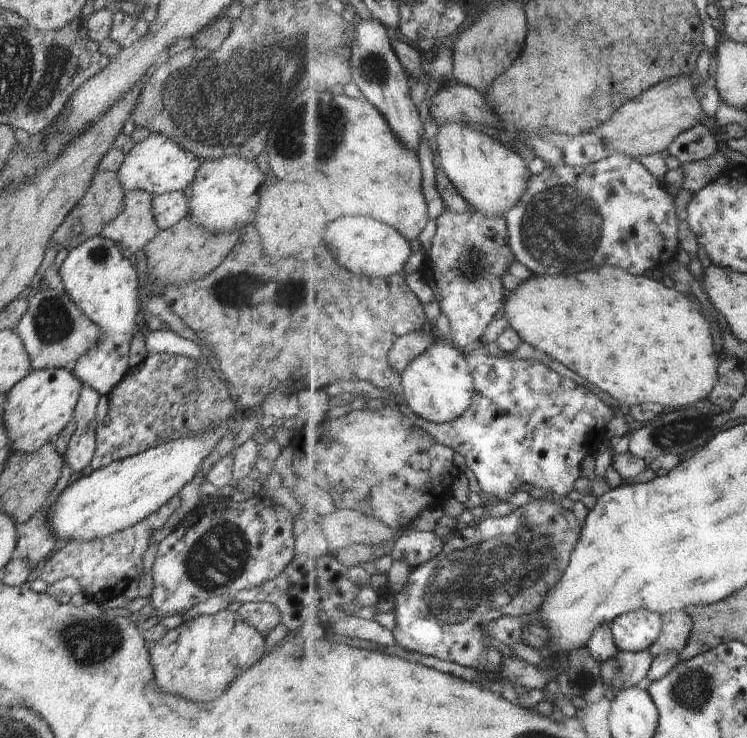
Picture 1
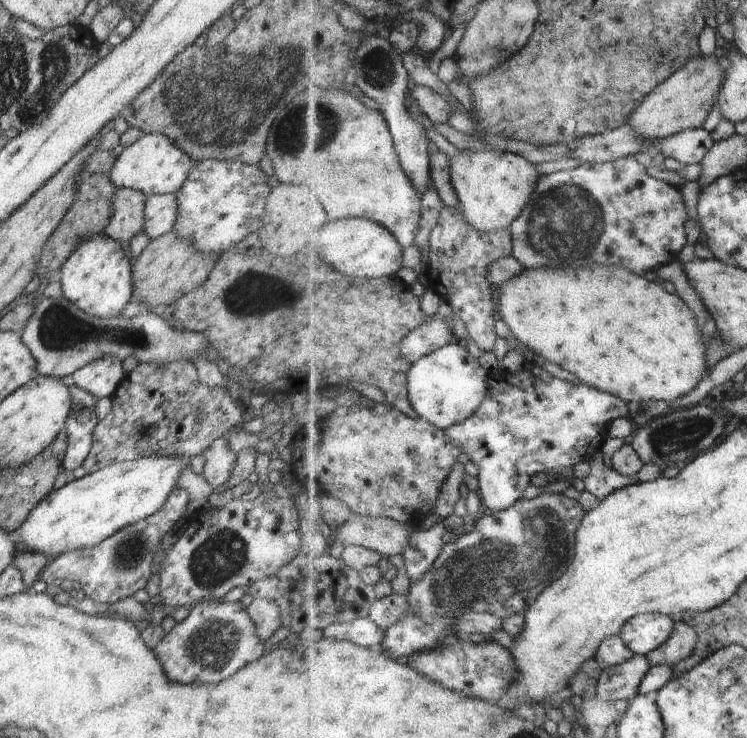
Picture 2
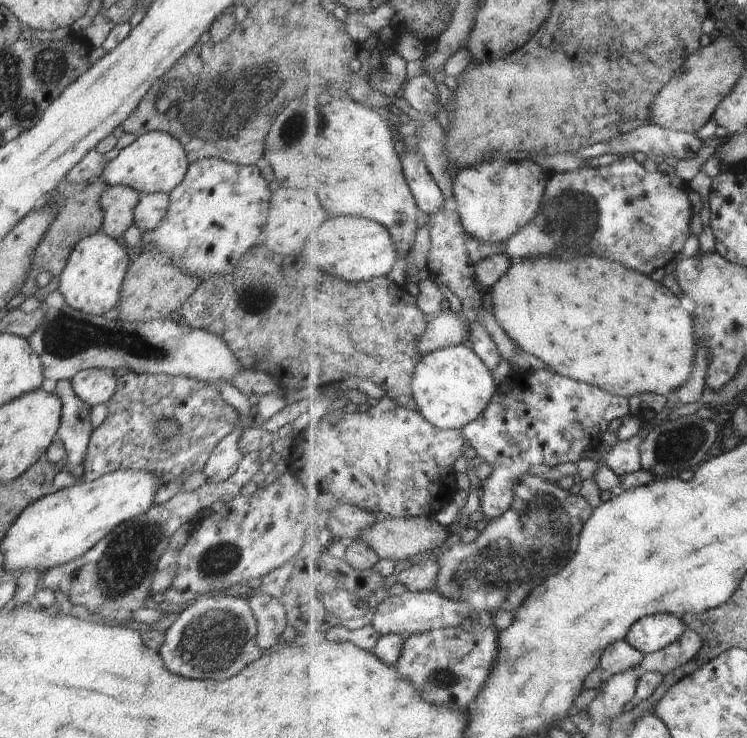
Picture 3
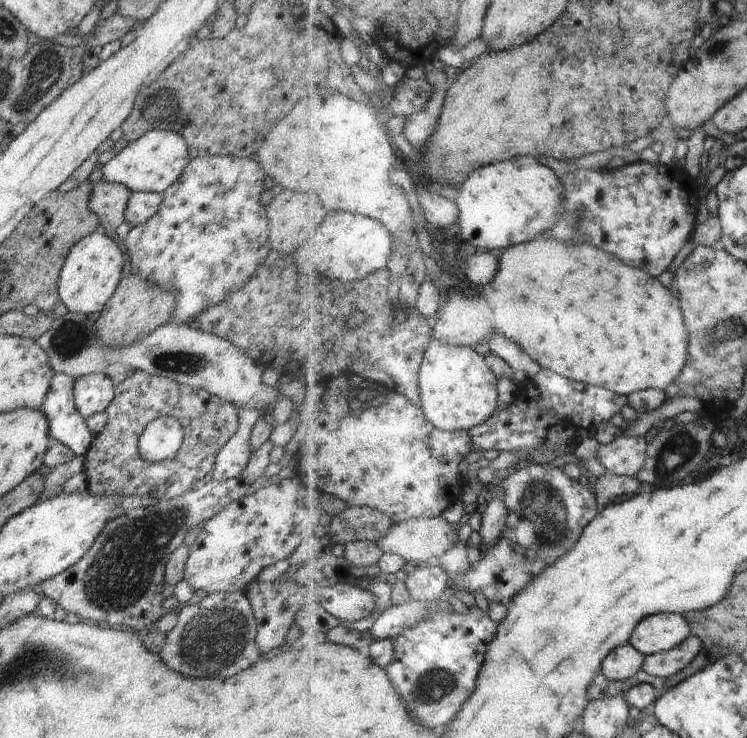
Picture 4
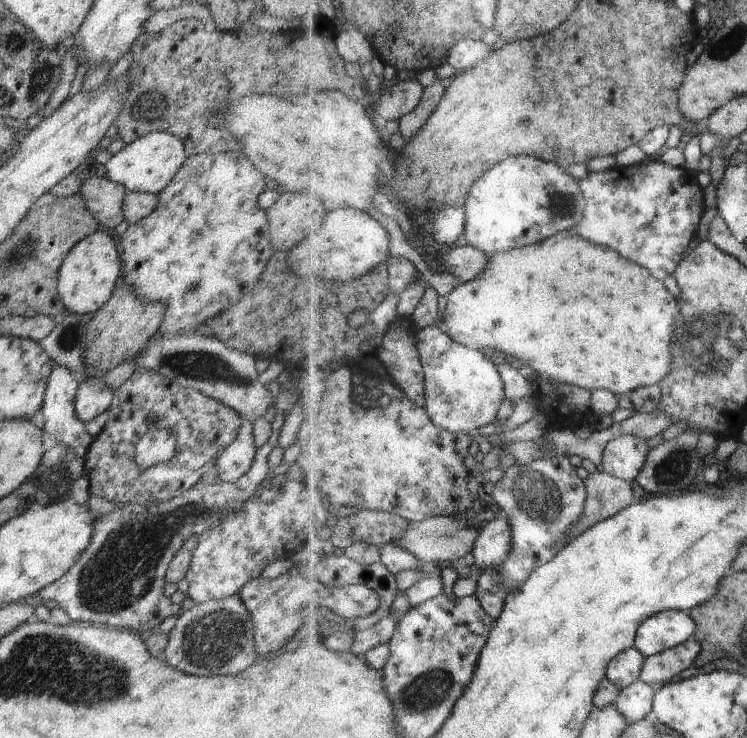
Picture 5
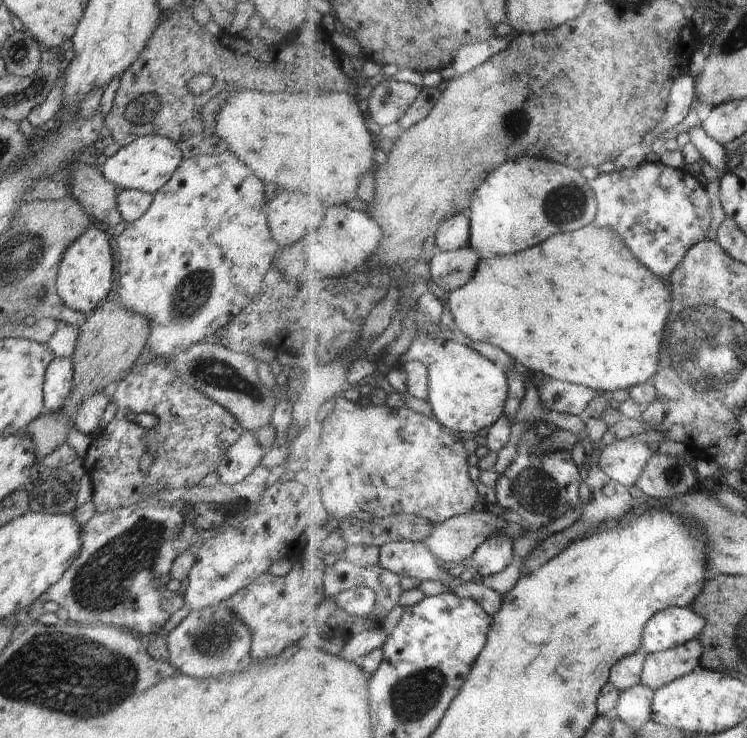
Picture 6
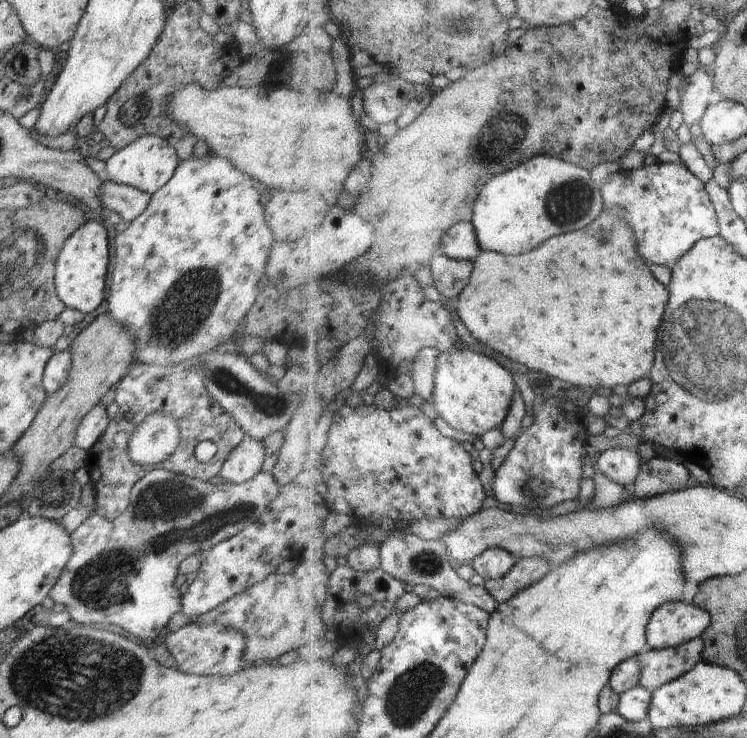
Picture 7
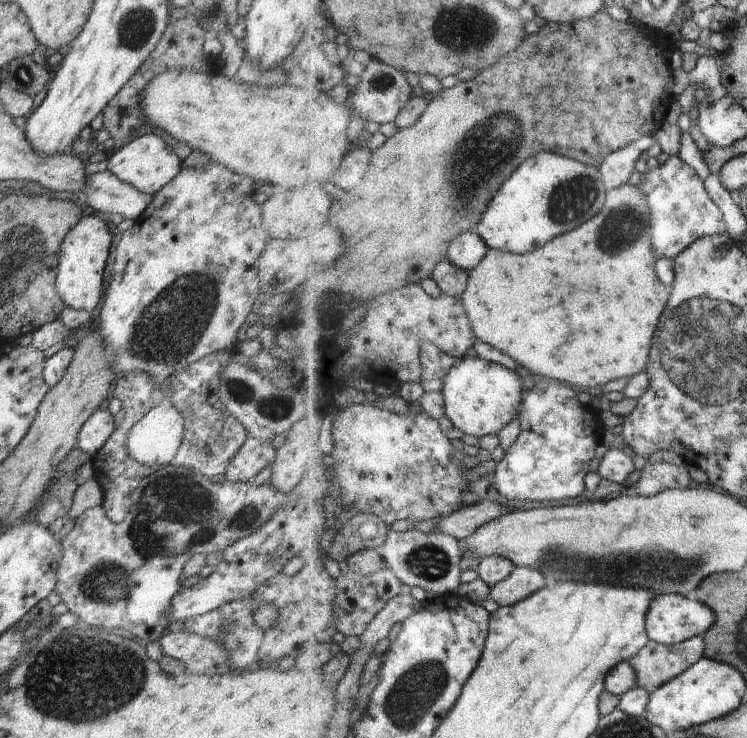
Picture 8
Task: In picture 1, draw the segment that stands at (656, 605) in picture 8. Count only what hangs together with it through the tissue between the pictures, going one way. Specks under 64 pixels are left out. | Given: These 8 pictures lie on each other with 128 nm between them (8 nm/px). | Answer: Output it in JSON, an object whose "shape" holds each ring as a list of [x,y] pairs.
{"shape":[[[647,609],[630,611],[612,623],[611,628],[620,651],[646,651],[660,639],[663,616]]]}

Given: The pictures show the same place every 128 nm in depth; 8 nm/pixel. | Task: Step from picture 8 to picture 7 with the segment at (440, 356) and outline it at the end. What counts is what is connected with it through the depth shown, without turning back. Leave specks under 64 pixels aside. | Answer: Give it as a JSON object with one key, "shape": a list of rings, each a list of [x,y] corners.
{"shape":[[[426,347],[420,351],[412,372],[416,384],[416,394],[428,402],[433,401],[436,392],[436,375],[442,351],[434,347]]]}

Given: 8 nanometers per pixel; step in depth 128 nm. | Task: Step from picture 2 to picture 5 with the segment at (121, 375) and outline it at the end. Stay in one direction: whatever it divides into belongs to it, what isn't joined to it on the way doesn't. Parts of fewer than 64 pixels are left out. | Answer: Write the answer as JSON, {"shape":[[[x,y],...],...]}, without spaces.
{"shape":[[[90,378],[79,384],[76,393],[75,415],[82,424],[89,424],[108,411],[113,392],[103,379]]]}

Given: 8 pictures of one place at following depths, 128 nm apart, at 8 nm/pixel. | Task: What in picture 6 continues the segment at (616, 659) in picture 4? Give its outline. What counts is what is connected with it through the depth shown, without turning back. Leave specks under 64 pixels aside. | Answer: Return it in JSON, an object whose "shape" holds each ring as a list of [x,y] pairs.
{"shape":[[[641,649],[633,656],[628,656],[615,665],[611,673],[611,683],[621,692],[643,683],[643,673],[649,653]]]}

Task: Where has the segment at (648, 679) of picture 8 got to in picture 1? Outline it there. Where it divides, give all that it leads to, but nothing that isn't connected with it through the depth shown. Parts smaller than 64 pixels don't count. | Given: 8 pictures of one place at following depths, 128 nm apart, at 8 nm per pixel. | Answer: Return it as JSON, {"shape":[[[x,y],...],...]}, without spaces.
{"shape":[[[677,609],[663,616],[663,632],[660,639],[649,649],[656,657],[664,653],[684,650],[691,640],[694,620],[684,609]]]}

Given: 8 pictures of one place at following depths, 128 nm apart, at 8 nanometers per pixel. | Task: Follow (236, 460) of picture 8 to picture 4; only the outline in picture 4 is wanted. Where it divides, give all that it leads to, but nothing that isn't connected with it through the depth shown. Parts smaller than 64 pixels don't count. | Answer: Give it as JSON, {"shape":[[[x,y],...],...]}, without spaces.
{"shape":[[[237,408],[237,412],[238,430],[216,455],[214,472],[212,472],[216,480],[224,481],[240,476],[252,456],[250,435],[254,425],[263,414],[257,410],[248,410],[248,408]]]}

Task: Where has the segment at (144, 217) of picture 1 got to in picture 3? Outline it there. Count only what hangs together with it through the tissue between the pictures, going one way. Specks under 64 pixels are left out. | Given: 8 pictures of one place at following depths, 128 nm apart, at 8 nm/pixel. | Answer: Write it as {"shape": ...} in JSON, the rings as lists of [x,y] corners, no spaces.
{"shape":[[[107,187],[99,202],[104,211],[101,232],[116,240],[123,236],[126,230],[134,225],[133,212],[139,195],[139,192],[130,187]]]}

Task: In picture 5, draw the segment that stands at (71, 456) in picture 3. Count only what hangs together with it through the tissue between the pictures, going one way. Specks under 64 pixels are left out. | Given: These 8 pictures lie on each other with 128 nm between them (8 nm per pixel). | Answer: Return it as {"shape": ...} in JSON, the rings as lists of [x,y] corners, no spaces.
{"shape":[[[53,364],[48,382],[46,382],[46,390],[42,403],[42,416],[44,417],[43,430],[50,434],[51,438],[56,442],[68,446],[75,452],[75,456],[83,459],[88,452],[88,447],[94,442],[88,432],[85,424],[82,424],[75,415],[76,393],[79,383],[76,381],[74,371]]]}

